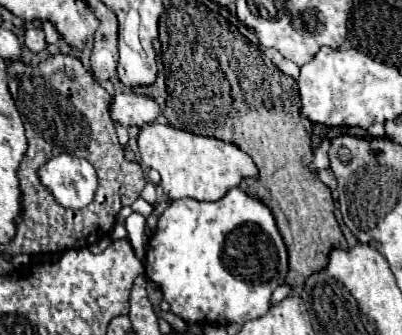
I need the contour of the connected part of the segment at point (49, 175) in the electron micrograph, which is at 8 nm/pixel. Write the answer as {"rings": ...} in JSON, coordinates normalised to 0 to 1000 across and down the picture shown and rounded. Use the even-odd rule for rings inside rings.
{"rings":[[[147,460],[102,496],[97,531],[162,621],[216,615],[241,567],[236,501],[211,472],[172,460]]]}

